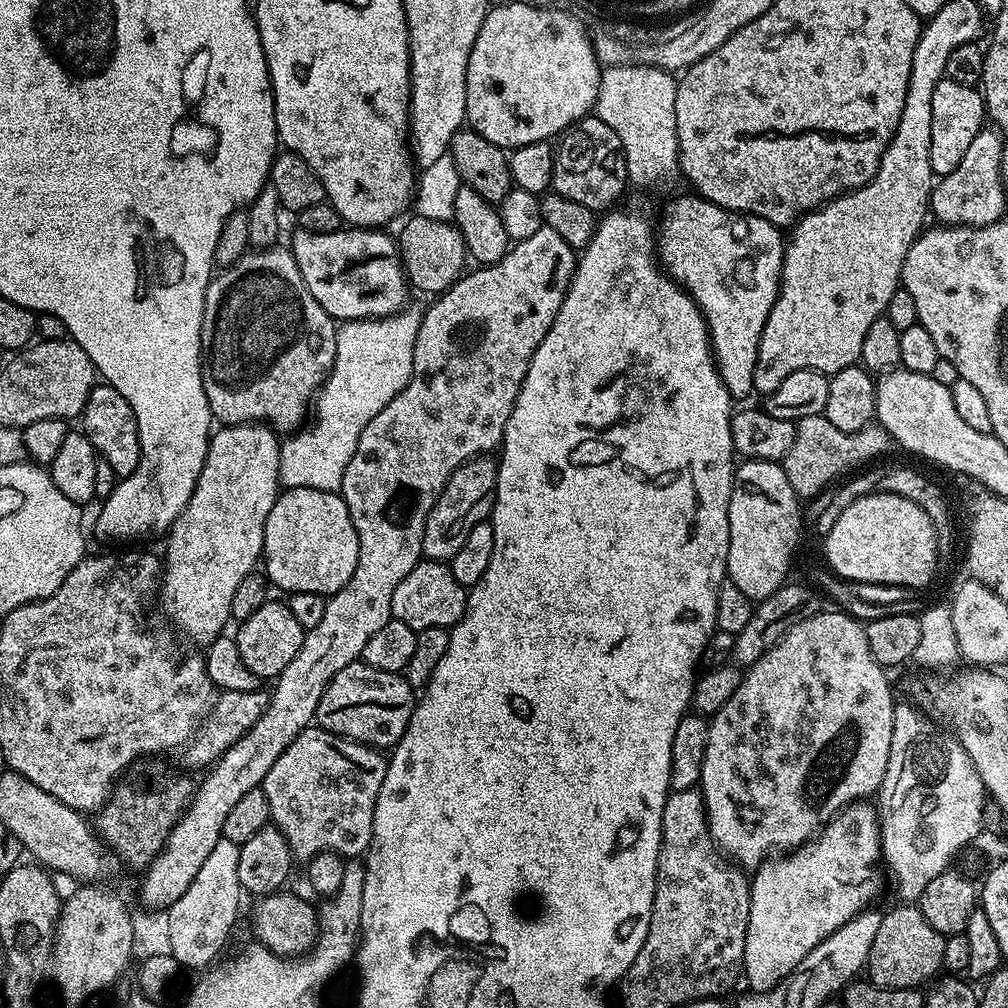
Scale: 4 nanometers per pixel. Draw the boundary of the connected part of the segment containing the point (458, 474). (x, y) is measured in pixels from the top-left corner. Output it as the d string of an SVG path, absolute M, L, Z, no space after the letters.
M481 454L452 471L442 494L436 499L436 505L429 510L426 518L422 538L423 559L451 562L454 554L458 554L458 549L466 543L470 530L491 517L496 497L496 465L495 459Z

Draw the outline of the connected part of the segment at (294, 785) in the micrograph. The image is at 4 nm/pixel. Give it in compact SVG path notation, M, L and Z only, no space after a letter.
M319 726L305 728L270 766L263 782L271 823L286 838L297 861L313 860L320 852L360 858L372 840L374 810L388 762L383 751L335 736Z

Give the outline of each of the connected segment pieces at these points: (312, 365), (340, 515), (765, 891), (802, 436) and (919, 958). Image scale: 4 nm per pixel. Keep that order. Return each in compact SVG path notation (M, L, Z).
M280 247L249 250L244 253L242 259L234 262L229 268L217 271L208 281L206 298L204 299L202 334L200 335L200 373L202 374L202 386L206 390L206 402L210 406L213 417L224 426L267 422L277 433L295 433L305 423L304 415L307 412L309 415L310 405L313 403L314 397L323 388L324 381L332 373L334 358L336 357L337 321L333 320L330 314L326 314L326 310L322 310L322 306L314 298L314 294L310 294L310 290L298 270L298 262L292 251L287 247Z
M289 488L281 491L266 518L262 557L263 575L275 587L277 584L284 594L305 592L327 598L333 596L338 590L342 590L346 582L350 582L357 566L358 530L354 530L350 510L346 510L346 502L339 492L327 492L313 488Z
M857 802L848 805L832 823L824 825L807 844L802 844L799 848L793 848L787 854L769 858L759 868L755 869L754 875L750 880L750 922L746 926L746 950L744 951L744 970L742 973L743 979L745 981L748 979L749 985L747 987L751 991L769 992L774 990L774 986L778 986L780 980L785 980L796 969L798 962L802 962L802 958L806 958L806 954L810 954L810 950L814 950L814 946L818 946L818 942L830 938L830 934L834 934L834 930L838 930L838 926L846 926L846 922L850 922L850 918L854 918L860 912L871 909L875 905L872 903L879 898L880 891L884 888L885 873L880 865L882 860L880 851L880 817L877 809L873 805L871 808L870 805L871 803L868 802Z
M824 415L802 418L796 425L796 441L782 461L786 478L794 486L797 496L816 496L835 476L843 474L855 464L864 464L875 456L880 456L890 445L890 437L885 428L873 422L857 432L838 430Z
M904 902L901 908L892 908L880 917L878 934L870 942L870 954L866 965L866 976L879 988L920 988L937 971L943 969L942 950L946 937L920 913L919 907Z

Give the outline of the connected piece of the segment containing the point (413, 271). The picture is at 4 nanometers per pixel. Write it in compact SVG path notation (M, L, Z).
M412 214L403 224L404 229L398 235L398 247L404 262L404 275L415 291L417 288L420 292L439 294L465 275L464 260L469 259L468 248L455 223L434 221L433 218Z

